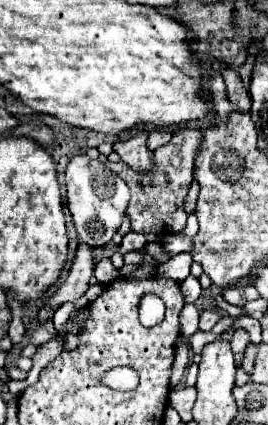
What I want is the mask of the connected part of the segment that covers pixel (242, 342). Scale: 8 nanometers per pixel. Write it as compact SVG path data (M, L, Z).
M242 328L235 330L230 344L232 344L232 352L234 352L235 363L237 367L240 367L246 348L250 344L250 337L248 333Z

